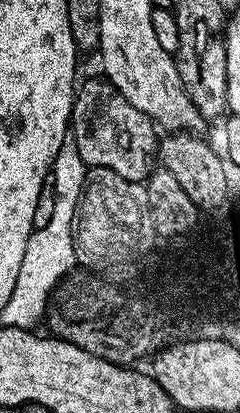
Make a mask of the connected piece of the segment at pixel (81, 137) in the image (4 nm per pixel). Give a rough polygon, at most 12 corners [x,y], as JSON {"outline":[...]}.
{"outline":[[106,78],[78,84],[70,138],[88,168],[143,183],[157,127]]}

